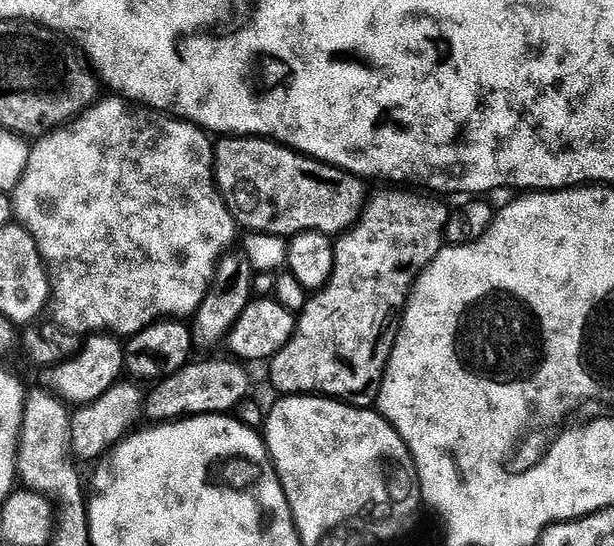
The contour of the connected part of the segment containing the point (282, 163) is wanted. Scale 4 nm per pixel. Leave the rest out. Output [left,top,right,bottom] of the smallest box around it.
[214,138,366,238]

